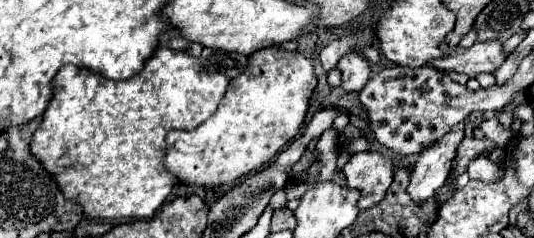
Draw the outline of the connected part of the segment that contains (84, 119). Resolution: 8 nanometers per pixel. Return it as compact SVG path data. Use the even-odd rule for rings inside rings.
M157 48L157 51L153 53L153 57L145 63L145 67L133 75L131 79L127 81L111 81L111 79L105 79L103 75L99 73L93 73L93 71L87 71L87 69L79 69L72 64L63 65L57 75L53 77L51 81L53 85L53 97L43 113L43 121L41 125L37 127L33 139L31 139L31 153L33 157L45 167L47 173L51 173L51 177L57 181L59 189L63 191L65 199L71 201L71 203L77 203L83 207L83 213L87 219L149 219L157 213L157 209L161 207L161 203L167 199L167 195L171 193L173 185L177 179L173 179L165 169L163 169L163 155L165 155L165 133L169 133L171 129L185 129L185 131L193 131L197 125L201 125L207 117L211 117L219 105L219 101L223 99L225 91L227 91L227 85L229 85L229 79L225 75L209 75L203 71L199 59L187 55L185 51L171 51L167 48Z

